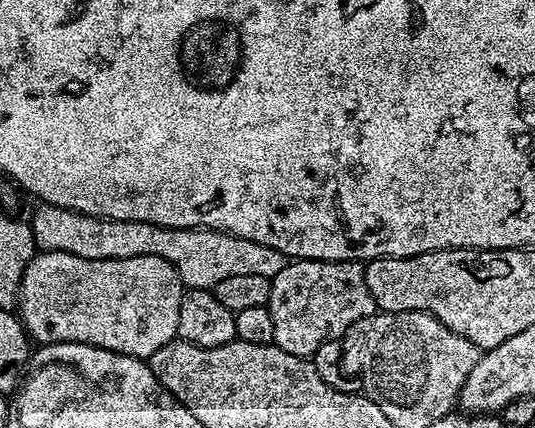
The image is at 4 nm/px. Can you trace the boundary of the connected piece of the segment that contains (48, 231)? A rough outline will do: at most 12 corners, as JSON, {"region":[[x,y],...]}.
{"region":[[42,204],[39,251],[160,256],[183,287],[272,279],[285,254],[223,230],[164,228]]}

